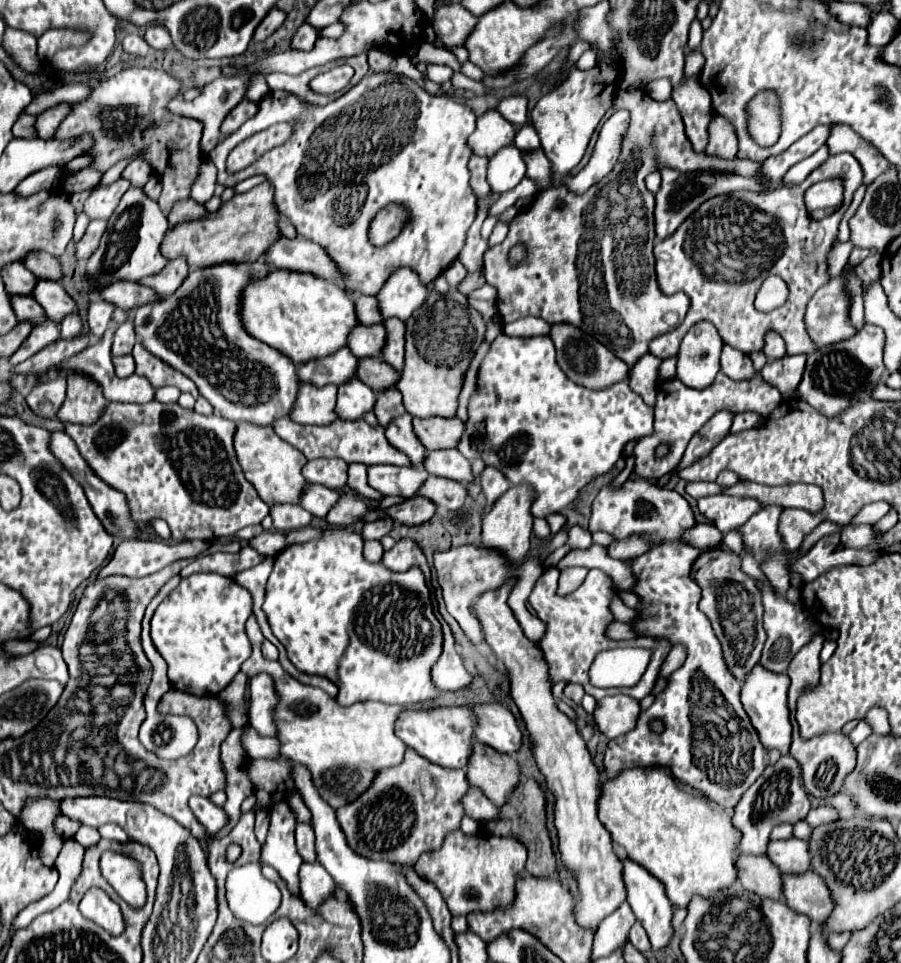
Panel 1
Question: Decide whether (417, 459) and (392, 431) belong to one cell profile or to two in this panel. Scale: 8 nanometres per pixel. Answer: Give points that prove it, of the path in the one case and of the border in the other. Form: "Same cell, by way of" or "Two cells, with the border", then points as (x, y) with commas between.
Same cell, by way of (405, 444)

